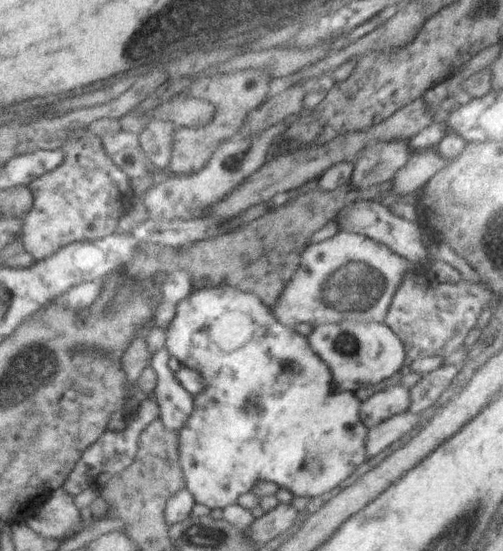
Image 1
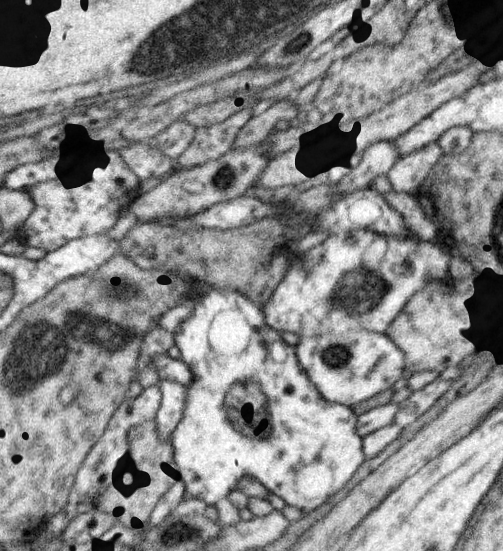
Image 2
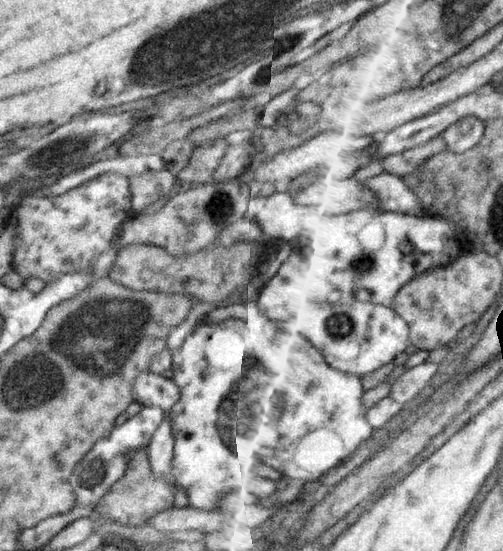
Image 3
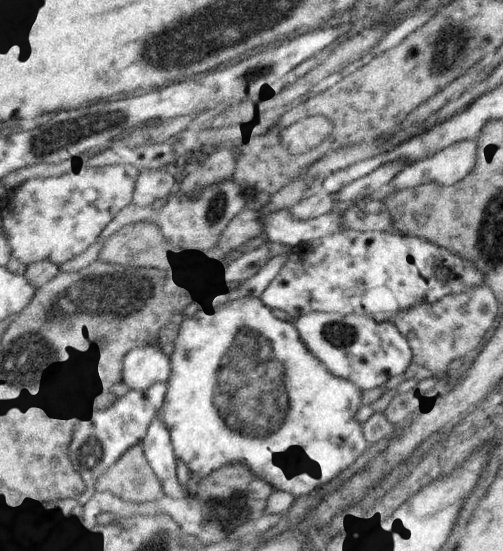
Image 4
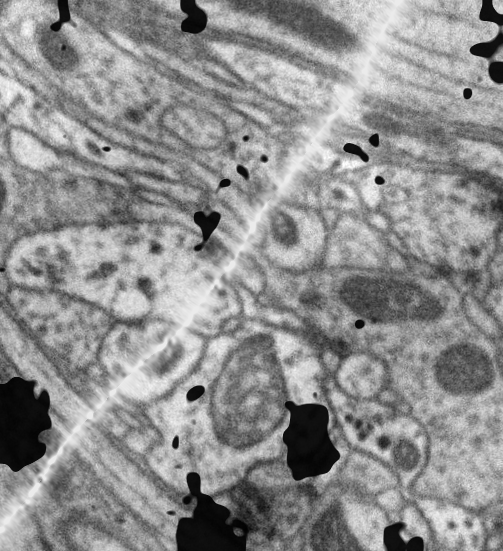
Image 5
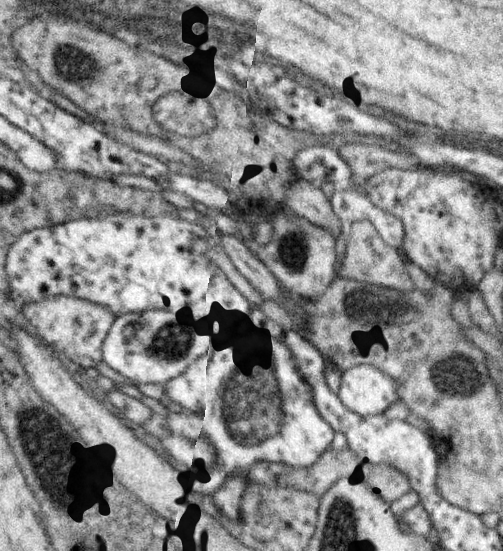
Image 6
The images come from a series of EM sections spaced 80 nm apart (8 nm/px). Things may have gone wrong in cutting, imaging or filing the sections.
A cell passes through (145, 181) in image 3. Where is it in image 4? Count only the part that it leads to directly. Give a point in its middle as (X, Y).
(155, 184)

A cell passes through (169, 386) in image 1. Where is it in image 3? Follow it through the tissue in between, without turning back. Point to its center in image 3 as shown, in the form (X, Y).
(161, 448)

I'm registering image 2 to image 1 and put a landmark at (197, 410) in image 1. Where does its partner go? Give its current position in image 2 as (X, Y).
(198, 407)

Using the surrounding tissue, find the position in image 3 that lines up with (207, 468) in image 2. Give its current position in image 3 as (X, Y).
(208, 490)

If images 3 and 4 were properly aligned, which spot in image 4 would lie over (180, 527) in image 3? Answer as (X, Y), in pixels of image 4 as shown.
(177, 518)

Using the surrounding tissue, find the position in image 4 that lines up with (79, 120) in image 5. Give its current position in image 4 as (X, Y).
(412, 134)

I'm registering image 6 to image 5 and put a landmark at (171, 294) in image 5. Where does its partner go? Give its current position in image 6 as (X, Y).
(171, 284)

